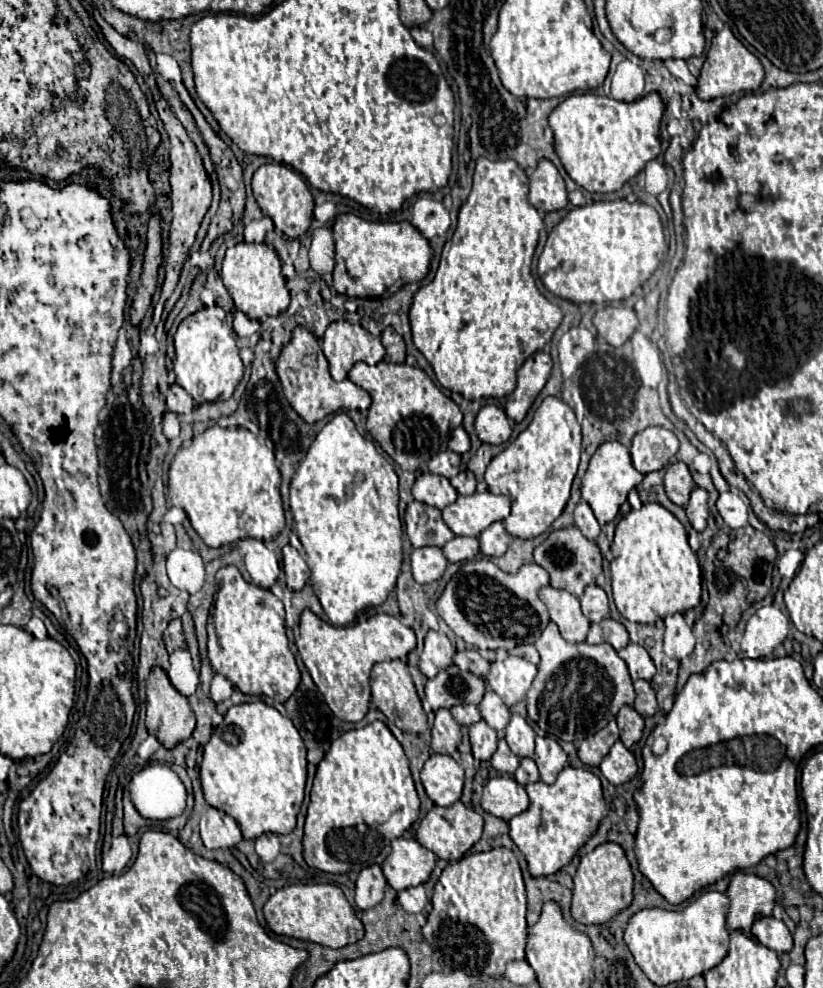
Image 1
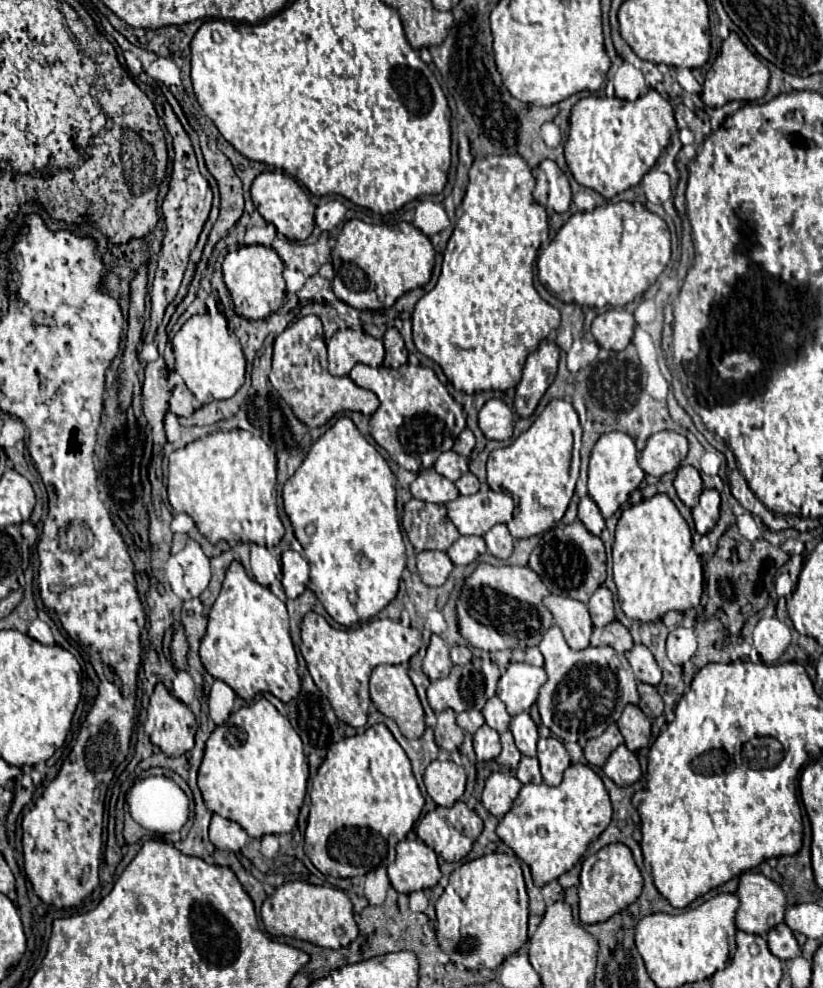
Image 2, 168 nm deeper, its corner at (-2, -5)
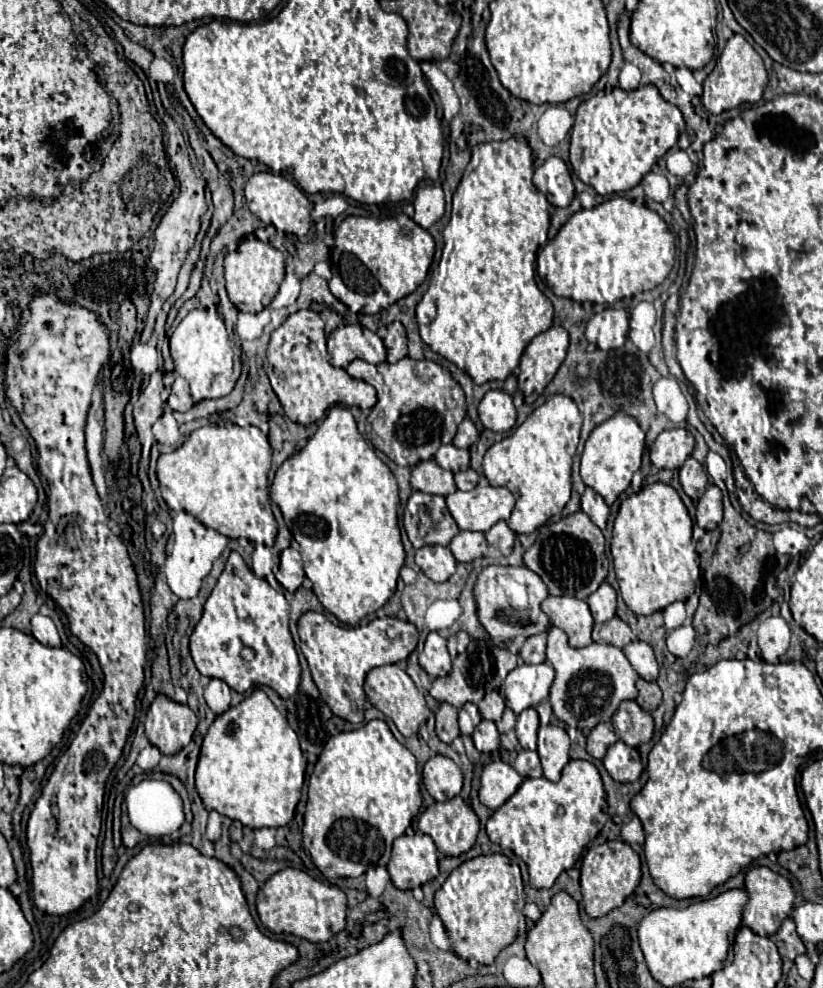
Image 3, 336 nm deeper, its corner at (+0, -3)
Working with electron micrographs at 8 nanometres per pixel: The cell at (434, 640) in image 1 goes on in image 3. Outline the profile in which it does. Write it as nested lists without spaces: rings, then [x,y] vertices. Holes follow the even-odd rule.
[[[432,631],[420,653],[420,667],[432,677],[446,677],[450,671],[450,653],[446,649],[446,639]]]

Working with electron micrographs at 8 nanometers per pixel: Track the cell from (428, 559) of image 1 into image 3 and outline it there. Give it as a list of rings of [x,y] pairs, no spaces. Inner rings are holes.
[[[424,545],[416,551],[416,565],[432,581],[446,581],[456,571],[456,559],[448,547]]]

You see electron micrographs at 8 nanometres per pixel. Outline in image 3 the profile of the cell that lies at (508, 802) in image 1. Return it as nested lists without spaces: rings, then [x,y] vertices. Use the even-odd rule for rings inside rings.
[[[504,761],[488,763],[482,771],[482,785],[480,785],[480,803],[488,809],[498,809],[524,781],[516,773],[514,767],[510,767]]]

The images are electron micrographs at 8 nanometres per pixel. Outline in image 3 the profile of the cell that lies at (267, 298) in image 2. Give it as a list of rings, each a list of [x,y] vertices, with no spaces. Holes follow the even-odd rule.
[[[246,239],[238,245],[234,253],[228,253],[224,259],[226,267],[226,291],[230,301],[248,313],[258,313],[270,305],[278,287],[285,278],[285,255],[270,243],[262,243],[260,239]]]

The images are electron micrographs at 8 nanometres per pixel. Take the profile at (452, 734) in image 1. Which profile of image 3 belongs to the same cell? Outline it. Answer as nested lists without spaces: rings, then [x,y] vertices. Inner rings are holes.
[[[440,703],[436,711],[436,733],[444,743],[450,743],[460,735],[458,729],[458,709],[450,703]]]

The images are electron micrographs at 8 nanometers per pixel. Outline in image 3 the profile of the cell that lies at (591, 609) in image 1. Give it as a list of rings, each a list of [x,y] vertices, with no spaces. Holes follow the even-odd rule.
[[[606,581],[586,601],[596,623],[610,621],[616,615],[616,591]]]

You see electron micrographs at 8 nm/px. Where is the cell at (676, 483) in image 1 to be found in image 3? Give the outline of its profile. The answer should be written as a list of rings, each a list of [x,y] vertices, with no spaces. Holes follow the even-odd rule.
[[[688,457],[680,469],[680,483],[684,487],[684,493],[692,501],[698,501],[704,495],[704,489],[708,485],[708,473],[704,465],[700,465],[694,457]]]

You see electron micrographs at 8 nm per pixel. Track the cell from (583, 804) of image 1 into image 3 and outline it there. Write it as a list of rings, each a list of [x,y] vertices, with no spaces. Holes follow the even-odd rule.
[[[570,759],[558,783],[546,777],[524,779],[518,791],[492,813],[486,833],[492,843],[512,849],[526,863],[534,889],[548,889],[562,871],[574,867],[584,847],[602,831],[608,819],[606,809],[606,791],[598,769],[590,761]]]

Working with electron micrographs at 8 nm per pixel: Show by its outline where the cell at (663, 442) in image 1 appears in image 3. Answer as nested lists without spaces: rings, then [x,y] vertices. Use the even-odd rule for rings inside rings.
[[[670,429],[662,431],[652,449],[650,461],[658,469],[678,469],[694,451],[694,437],[688,429]]]

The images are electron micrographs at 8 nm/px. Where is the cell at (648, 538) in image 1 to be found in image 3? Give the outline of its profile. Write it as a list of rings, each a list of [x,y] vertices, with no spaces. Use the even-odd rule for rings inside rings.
[[[652,483],[642,487],[636,495],[620,503],[620,511],[614,521],[614,533],[610,551],[614,557],[614,571],[620,585],[622,599],[626,607],[636,615],[652,615],[662,611],[674,601],[686,601],[694,593],[694,583],[701,577],[699,556],[692,545],[693,520],[688,515],[686,505],[682,503],[678,491],[666,483]]]

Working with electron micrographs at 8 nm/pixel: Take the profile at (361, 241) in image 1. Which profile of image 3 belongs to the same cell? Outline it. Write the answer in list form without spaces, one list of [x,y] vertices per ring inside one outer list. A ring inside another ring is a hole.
[[[406,215],[392,218],[348,216],[336,229],[334,239],[336,243],[330,255],[334,271],[330,291],[350,311],[360,315],[376,315],[410,295],[426,279],[434,257],[432,235]]]

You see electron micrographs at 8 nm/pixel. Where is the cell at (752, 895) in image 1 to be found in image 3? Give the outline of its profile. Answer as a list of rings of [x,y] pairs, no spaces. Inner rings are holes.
[[[752,867],[746,873],[746,891],[748,891],[748,903],[744,907],[744,915],[742,915],[742,923],[746,927],[750,927],[756,935],[774,935],[782,921],[786,917],[790,917],[792,907],[794,907],[794,889],[790,885],[790,881],[778,873],[774,873],[768,867]]]

